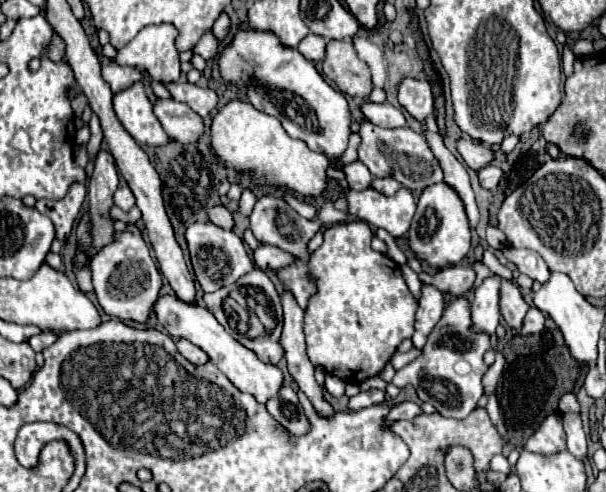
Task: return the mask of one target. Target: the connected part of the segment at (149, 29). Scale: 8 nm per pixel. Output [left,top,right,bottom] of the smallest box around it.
[114,24,180,82]

